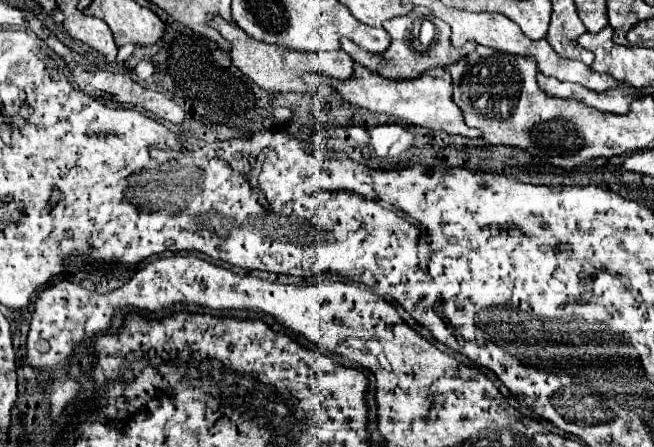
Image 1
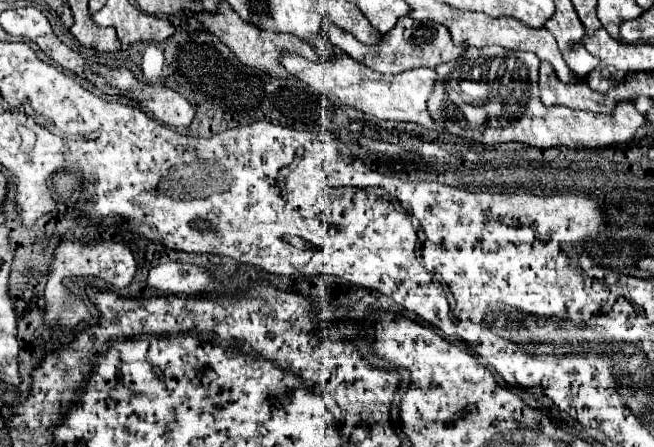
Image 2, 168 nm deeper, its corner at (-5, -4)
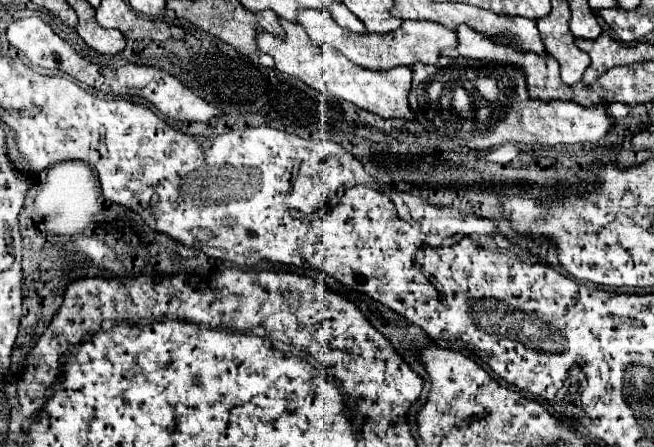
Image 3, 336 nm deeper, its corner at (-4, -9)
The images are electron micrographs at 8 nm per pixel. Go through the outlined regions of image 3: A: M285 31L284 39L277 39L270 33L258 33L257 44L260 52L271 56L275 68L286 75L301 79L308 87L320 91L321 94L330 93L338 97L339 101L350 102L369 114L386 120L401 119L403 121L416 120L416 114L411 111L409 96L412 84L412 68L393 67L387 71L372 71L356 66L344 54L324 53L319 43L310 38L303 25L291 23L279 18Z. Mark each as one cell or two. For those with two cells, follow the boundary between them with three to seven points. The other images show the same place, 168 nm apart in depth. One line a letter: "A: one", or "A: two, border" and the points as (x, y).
A: one

